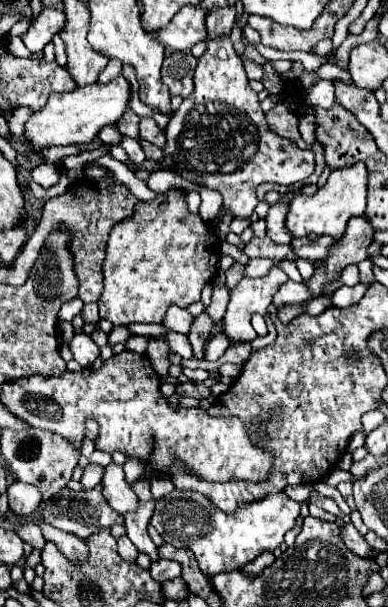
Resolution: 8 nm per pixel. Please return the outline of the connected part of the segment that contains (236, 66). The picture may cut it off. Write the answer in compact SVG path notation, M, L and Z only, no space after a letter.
M229 37L207 41L207 51L203 57L199 57L193 81L195 81L195 89L193 89L191 97L181 103L181 107L173 113L173 117L169 121L167 145L163 149L159 149L155 145L145 143L143 151L145 151L147 159L159 161L161 157L171 155L175 159L175 167L173 167L175 173L179 173L181 177L185 177L197 185L217 189L223 195L223 207L233 211L235 217L251 217L251 213L255 211L255 205L259 203L257 195L255 195L255 187L259 183L265 183L265 181L277 183L279 181L281 185L293 185L293 183L305 181L313 173L313 169L315 169L313 151L299 149L295 145L295 141L291 141L291 139L281 141L281 137L275 135L275 131L271 131L267 127L265 113L259 107L257 93L249 87L249 81L247 81L247 75L243 69L243 61L235 53Z

